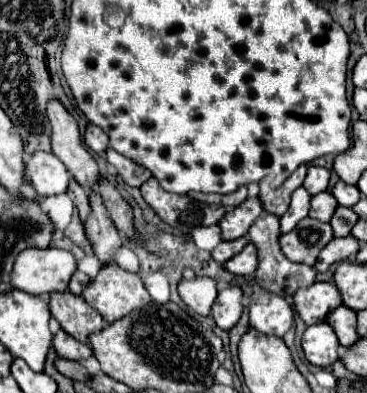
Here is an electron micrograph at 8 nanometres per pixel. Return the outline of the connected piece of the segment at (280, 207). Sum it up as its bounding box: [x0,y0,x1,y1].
[258,166,306,216]

